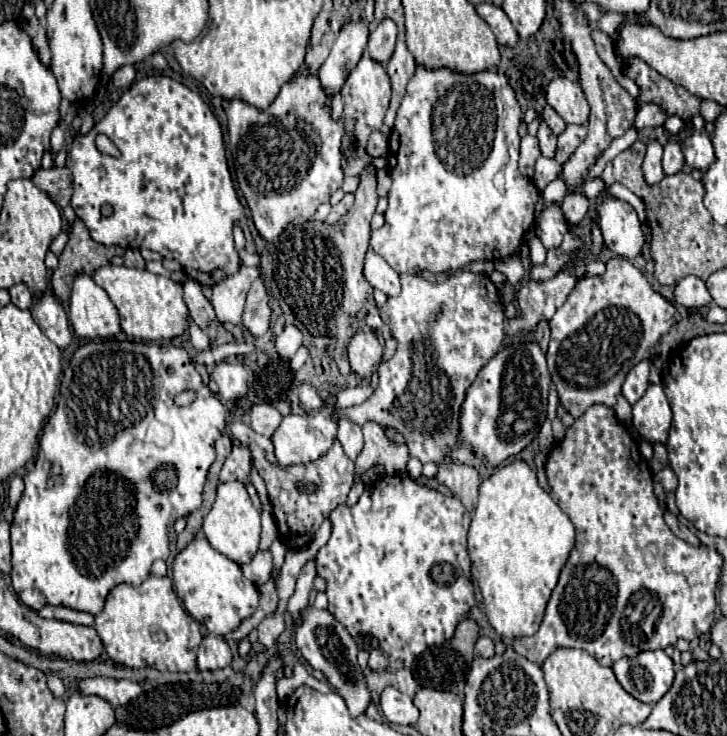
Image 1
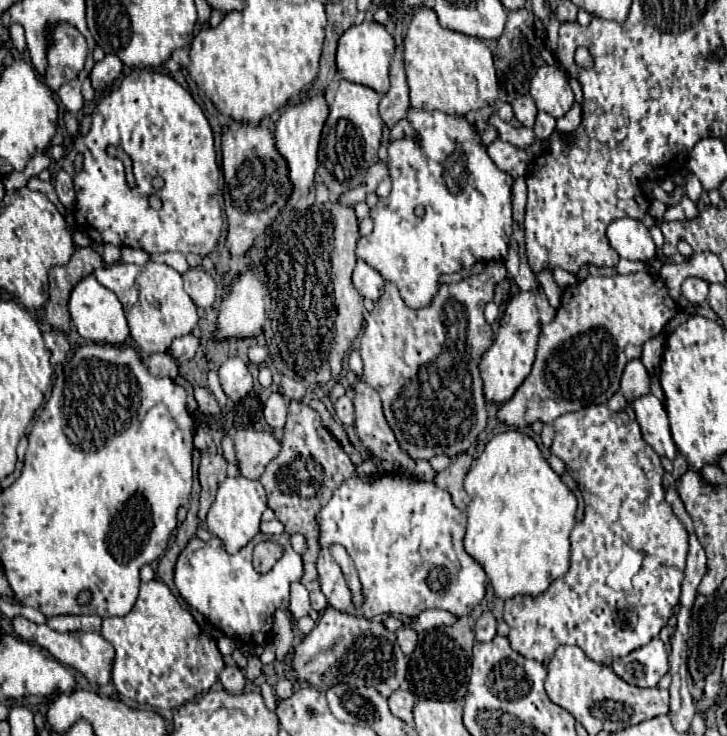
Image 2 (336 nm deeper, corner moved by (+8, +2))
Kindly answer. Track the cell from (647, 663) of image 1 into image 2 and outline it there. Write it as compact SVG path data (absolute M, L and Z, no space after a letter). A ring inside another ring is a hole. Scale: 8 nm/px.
M660 638L636 648L612 664L614 672L632 686L654 688L668 672L668 650Z

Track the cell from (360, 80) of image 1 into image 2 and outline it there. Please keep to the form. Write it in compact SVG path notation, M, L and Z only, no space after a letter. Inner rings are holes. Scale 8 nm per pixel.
M340 80L334 104L326 118L320 150L318 150L318 178L326 184L332 198L340 198L344 190L352 190L352 186L360 186L366 170L378 162L378 148L382 138L382 120L378 114L380 96L360 84L352 84L348 80Z

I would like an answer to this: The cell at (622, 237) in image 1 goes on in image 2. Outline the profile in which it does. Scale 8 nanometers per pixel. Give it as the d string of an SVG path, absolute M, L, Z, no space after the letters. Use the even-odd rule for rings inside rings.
M618 218L608 226L610 246L626 260L650 262L656 256L656 246L644 222L634 218Z

